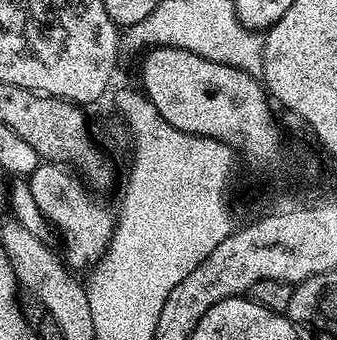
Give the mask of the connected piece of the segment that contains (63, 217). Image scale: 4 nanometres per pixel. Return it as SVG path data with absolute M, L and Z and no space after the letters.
M42 162L35 173L28 176L31 197L35 197L35 205L41 210L45 222L66 231L73 239L81 239L92 231L97 231L98 248L105 248L113 236L115 211L105 203L93 199L94 192L70 168L59 163Z

